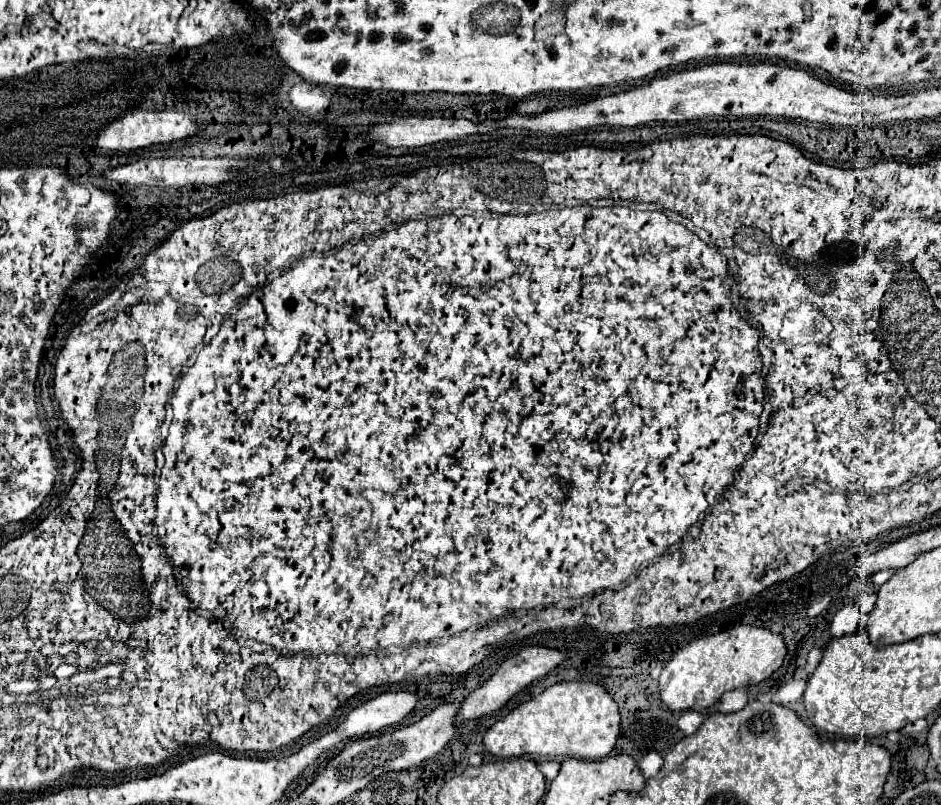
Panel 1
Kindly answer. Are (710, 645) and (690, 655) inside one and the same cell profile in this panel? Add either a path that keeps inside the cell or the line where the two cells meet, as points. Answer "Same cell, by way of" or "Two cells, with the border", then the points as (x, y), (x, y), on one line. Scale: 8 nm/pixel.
Same cell, by way of (700, 646)

